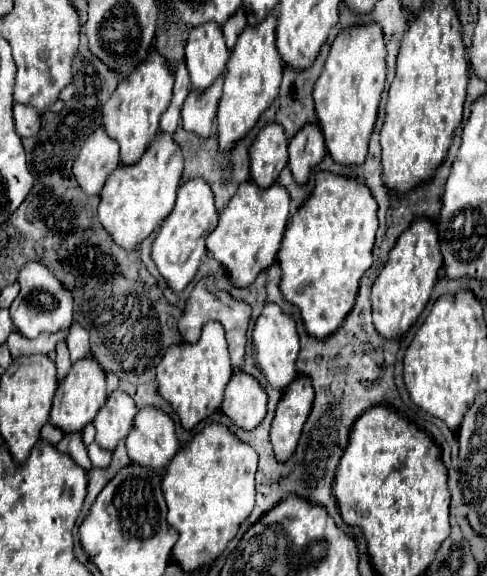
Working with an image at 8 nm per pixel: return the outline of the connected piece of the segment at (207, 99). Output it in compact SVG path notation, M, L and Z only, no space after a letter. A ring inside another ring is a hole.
M220 77L220 81L216 81L206 91L196 91L196 89L190 91L188 99L182 105L182 127L184 129L188 129L190 133L196 133L198 137L210 137L212 125L216 121L216 105L218 105L218 99L222 93L222 81L224 81L224 77Z

